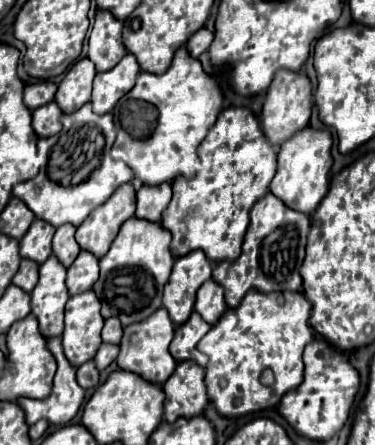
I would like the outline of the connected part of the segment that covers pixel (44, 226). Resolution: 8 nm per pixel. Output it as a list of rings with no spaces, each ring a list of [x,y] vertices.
[[[36,219],[26,231],[26,235],[20,239],[20,257],[32,259],[42,265],[52,255],[54,231],[56,229],[50,223]]]

